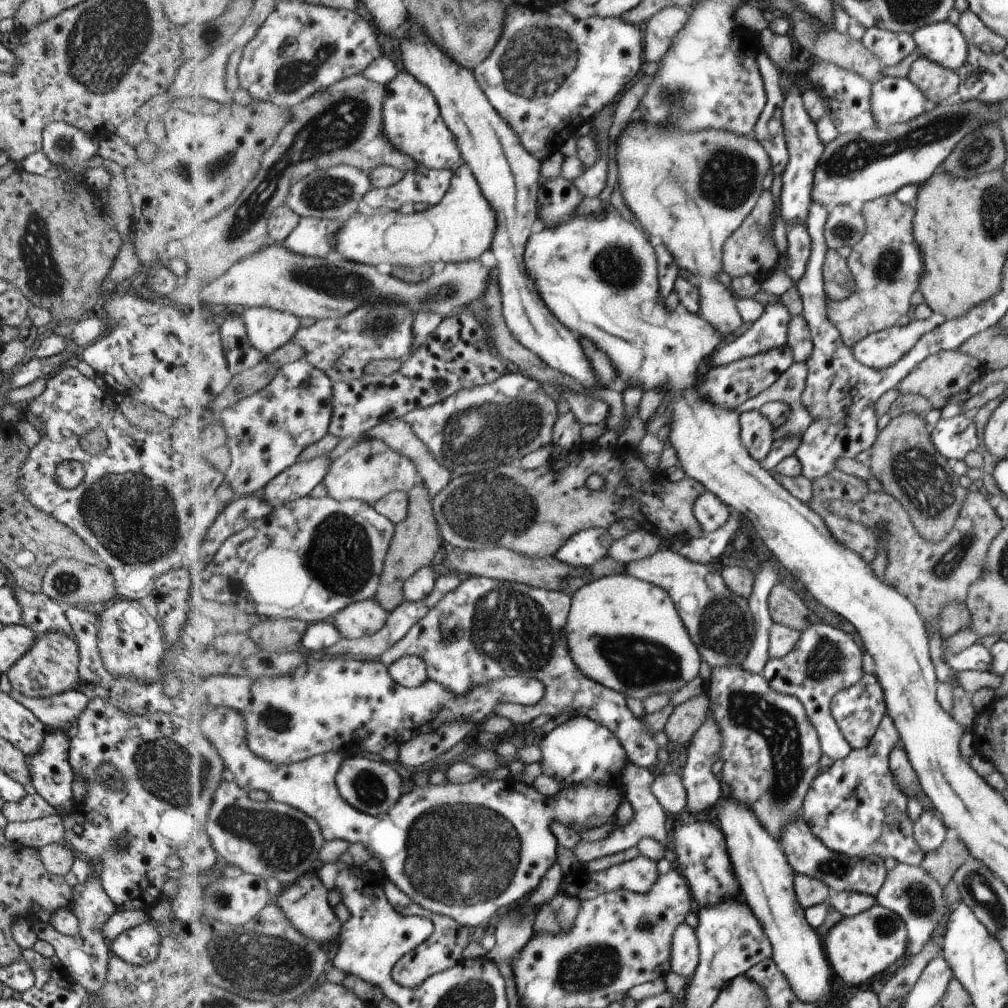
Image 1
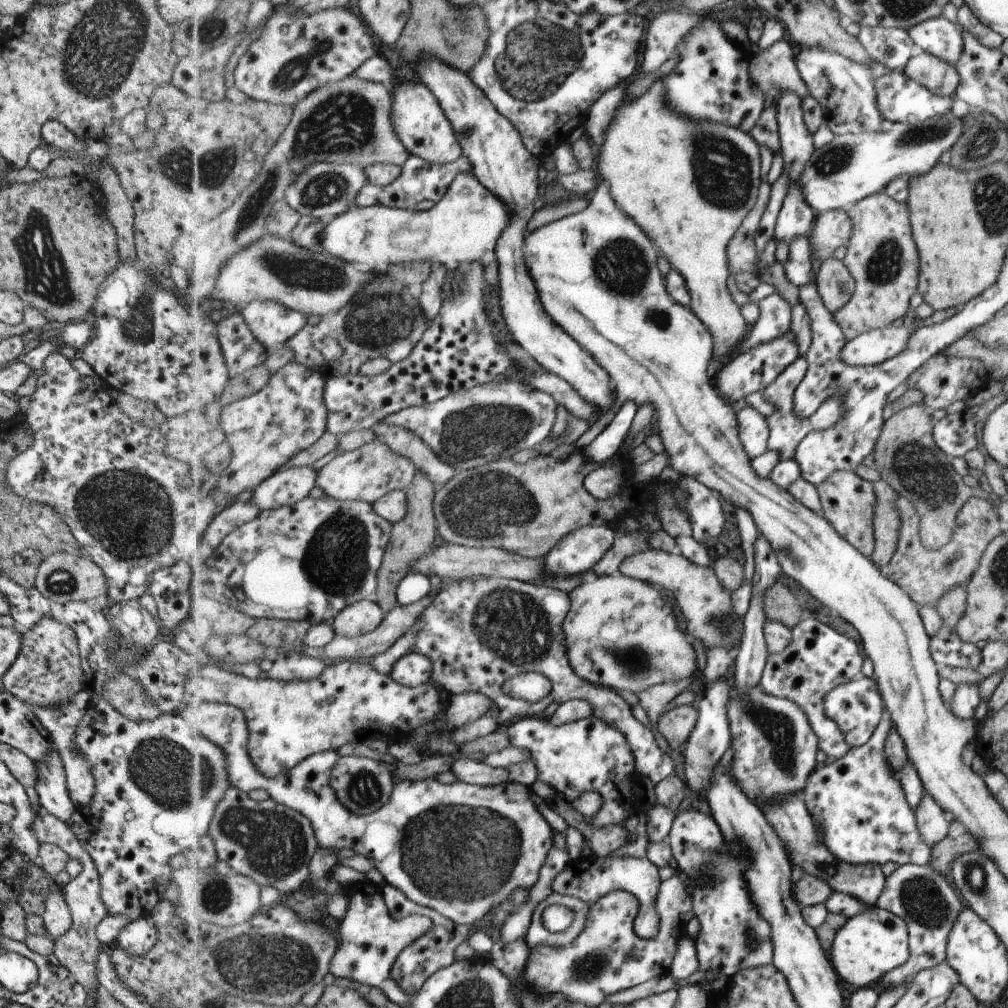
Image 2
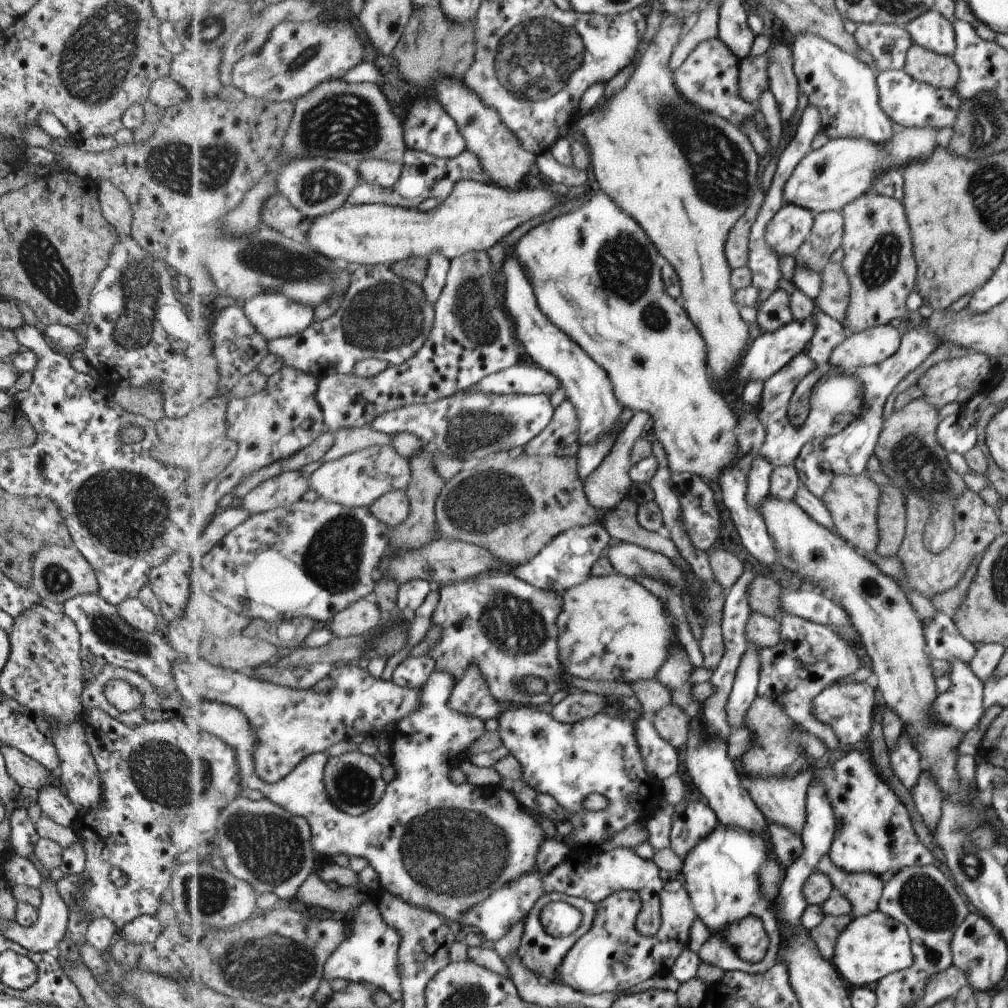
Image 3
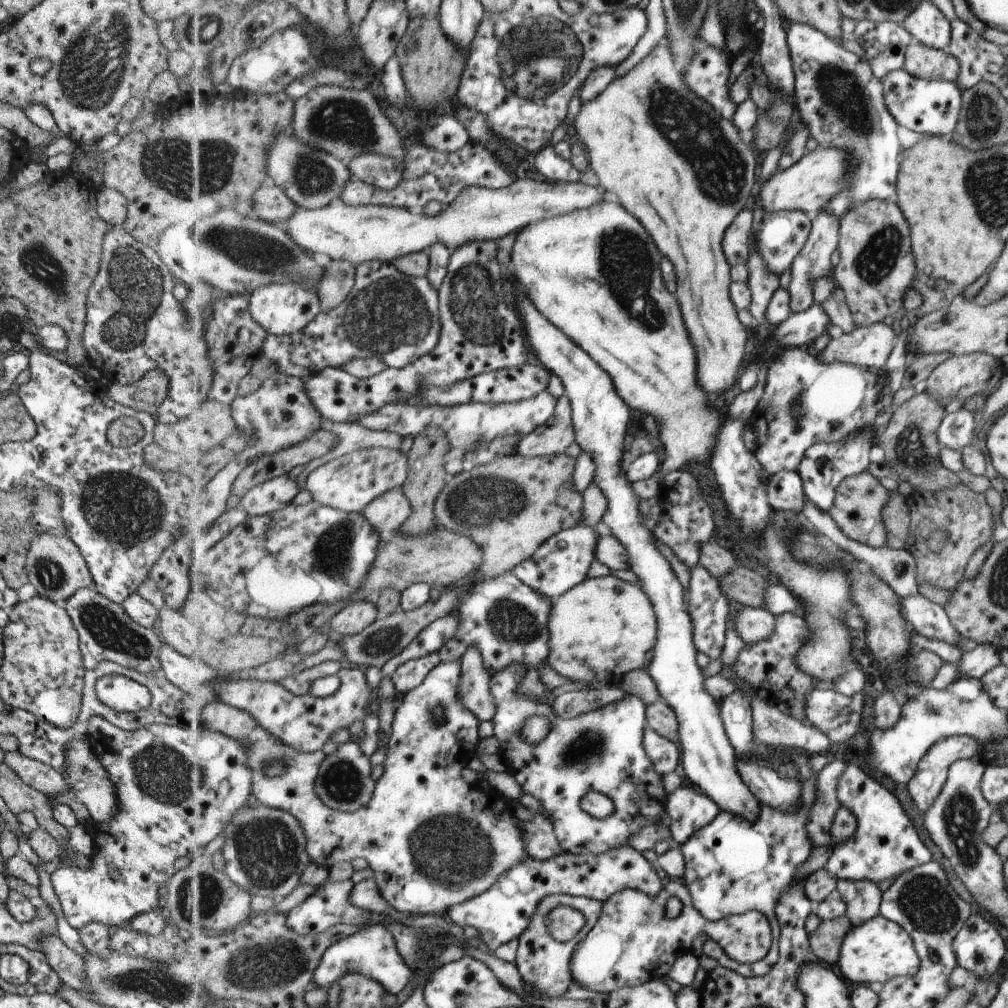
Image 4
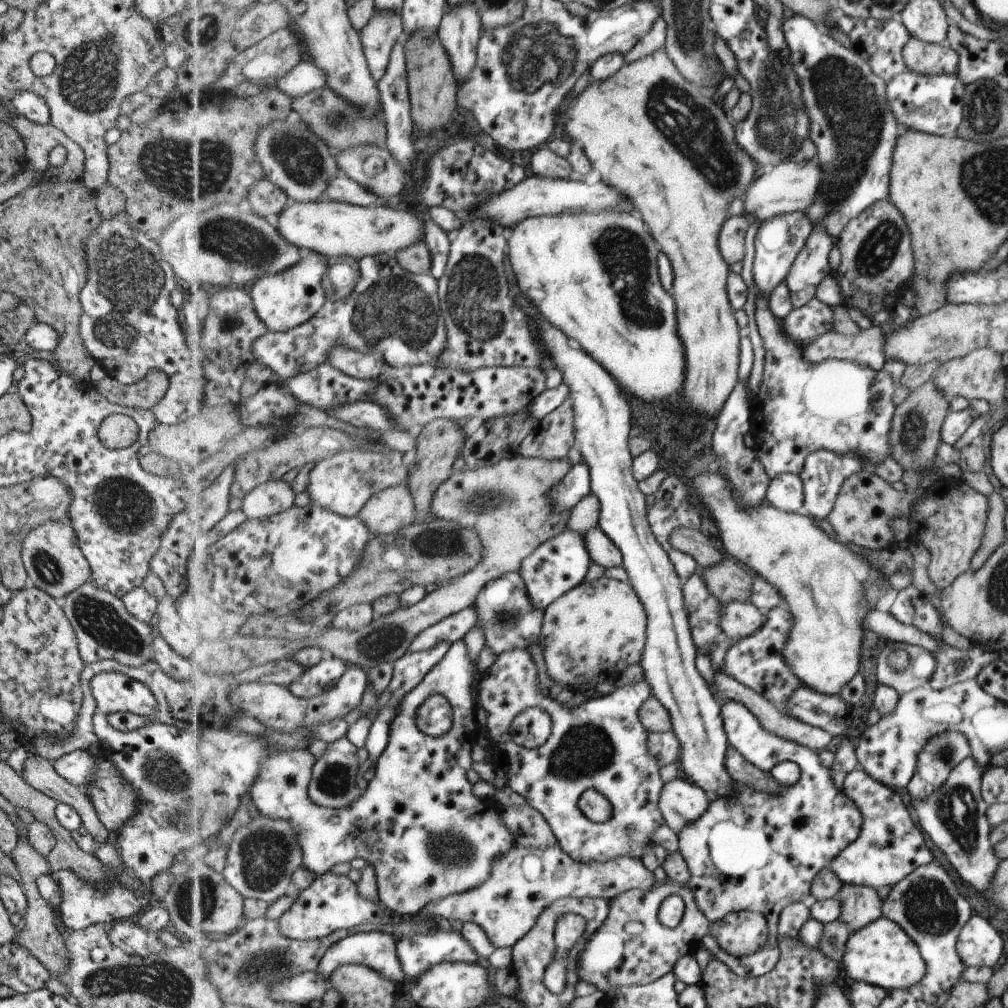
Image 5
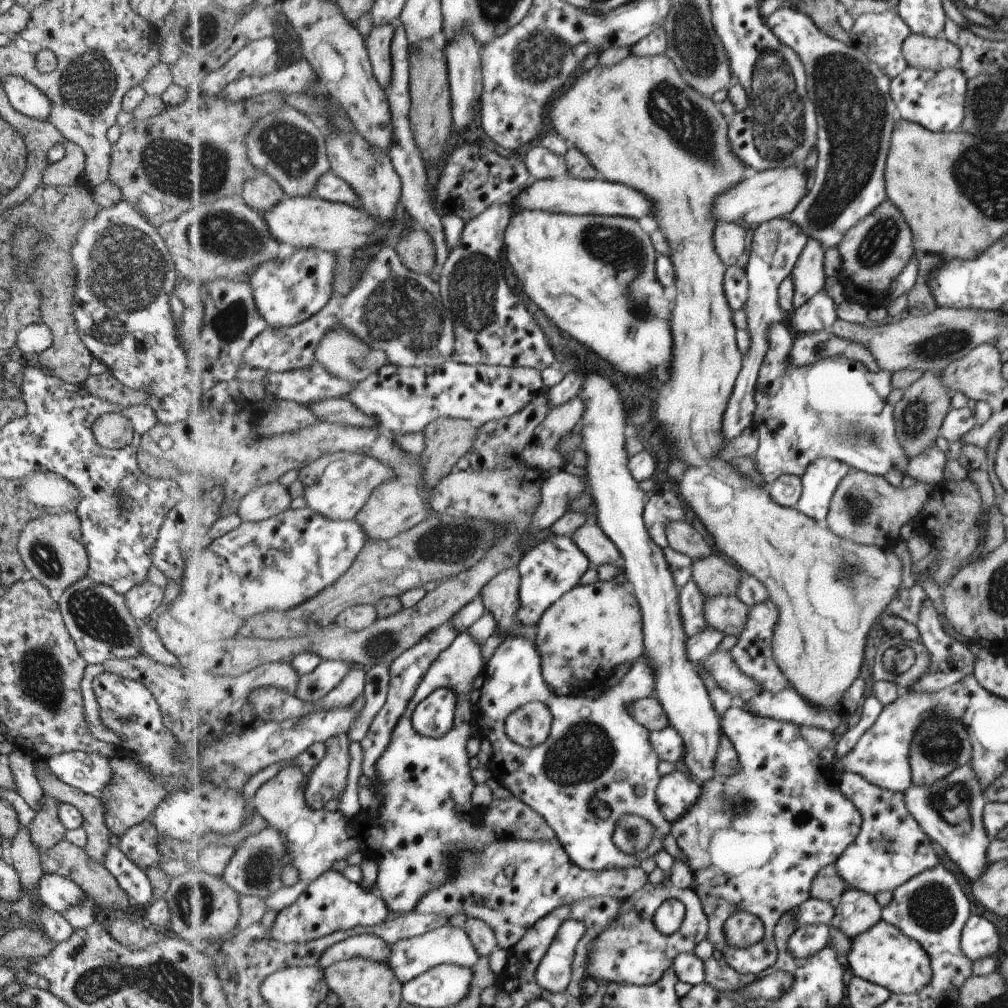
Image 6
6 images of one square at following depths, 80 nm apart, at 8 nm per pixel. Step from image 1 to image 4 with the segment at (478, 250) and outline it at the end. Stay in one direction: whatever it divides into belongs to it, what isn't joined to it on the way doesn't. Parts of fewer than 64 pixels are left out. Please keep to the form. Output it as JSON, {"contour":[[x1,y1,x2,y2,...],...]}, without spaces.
{"contour":[[519,179,498,189,467,187,435,216,427,216,422,212,415,214,408,208,389,205,348,205,343,199,337,199,320,209,298,207,294,217,287,223,288,233,299,246,311,252,321,252,328,260,349,261,357,267,367,261,393,263,413,253,429,253,439,243,454,252,475,241,498,241,537,221,592,207,604,197,609,196,599,185,548,184,547,181]]}

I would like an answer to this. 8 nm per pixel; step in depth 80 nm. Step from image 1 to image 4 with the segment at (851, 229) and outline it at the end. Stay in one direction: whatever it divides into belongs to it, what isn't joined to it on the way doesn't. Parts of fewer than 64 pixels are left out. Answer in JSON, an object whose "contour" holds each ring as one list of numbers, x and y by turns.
{"contour":[[831,211,819,212,813,215,812,229,801,252,795,257,791,268,791,282,789,290,791,295,791,308,793,313,800,313,809,310,816,302,813,294,813,281,816,278,825,277,835,267,831,266,831,254,840,248,840,226,842,221]]}

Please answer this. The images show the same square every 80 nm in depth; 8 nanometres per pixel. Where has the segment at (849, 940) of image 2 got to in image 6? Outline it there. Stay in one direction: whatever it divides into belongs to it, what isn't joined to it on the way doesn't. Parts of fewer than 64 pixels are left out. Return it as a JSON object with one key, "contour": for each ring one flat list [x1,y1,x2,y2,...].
{"contour":[[883,920,854,936,848,961,855,977,882,986,890,993,917,992,927,984,931,976,930,957,922,950,921,944]]}

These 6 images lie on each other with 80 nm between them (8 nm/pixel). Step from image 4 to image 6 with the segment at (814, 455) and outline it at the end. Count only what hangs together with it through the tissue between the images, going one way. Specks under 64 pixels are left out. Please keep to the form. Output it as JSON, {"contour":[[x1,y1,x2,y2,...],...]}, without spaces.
{"contour":[[816,458,802,476,802,500,796,508,815,520,827,519,834,494,851,470,850,464,836,458]]}

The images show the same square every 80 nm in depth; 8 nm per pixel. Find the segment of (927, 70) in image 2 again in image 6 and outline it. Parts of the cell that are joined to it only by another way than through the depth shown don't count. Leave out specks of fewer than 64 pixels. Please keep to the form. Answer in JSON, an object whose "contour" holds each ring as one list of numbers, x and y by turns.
{"contour":[[910,33,902,45,907,66,938,71,953,69,958,64,959,50,944,38,931,38]]}

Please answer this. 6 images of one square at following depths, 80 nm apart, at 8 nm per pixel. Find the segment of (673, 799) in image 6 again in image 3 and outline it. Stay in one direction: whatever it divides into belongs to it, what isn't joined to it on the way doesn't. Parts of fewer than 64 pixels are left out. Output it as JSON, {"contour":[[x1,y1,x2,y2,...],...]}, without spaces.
{"contour":[[686,800,676,804,670,846,684,862,696,845,719,826,717,818,715,811,707,804]]}

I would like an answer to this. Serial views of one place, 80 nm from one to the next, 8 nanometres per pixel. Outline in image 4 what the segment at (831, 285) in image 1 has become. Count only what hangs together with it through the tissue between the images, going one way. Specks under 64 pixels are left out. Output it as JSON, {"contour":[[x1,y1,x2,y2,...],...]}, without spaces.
{"contour":[[835,269,827,277,834,282,834,293,819,305,825,309,832,324,839,326,845,333,853,332,856,329,854,315,846,301,846,292,838,281]]}

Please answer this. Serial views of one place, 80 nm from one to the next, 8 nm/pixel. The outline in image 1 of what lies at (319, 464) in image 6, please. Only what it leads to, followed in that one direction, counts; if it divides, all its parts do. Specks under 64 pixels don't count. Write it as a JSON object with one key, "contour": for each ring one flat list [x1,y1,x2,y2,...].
{"contour":[[372,437,359,442,349,452,336,458,323,483,326,484,329,496,333,498,340,501,359,499,374,505,395,491,405,491,409,494,421,481,414,459,402,455,384,440]]}

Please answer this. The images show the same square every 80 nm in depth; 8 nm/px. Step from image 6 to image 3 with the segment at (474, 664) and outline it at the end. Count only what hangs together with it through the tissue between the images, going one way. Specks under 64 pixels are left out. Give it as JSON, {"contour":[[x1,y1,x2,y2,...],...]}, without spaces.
{"contour":[[435,670,421,688,420,708,398,724,399,732,391,747,390,760,396,776,389,782,383,800,362,815,349,814,332,801,325,782,325,767,331,758,327,752,304,758,284,779,268,783,257,774,254,761,256,732,242,710,217,701,193,701,182,714,182,719,194,729,201,726,209,734,222,738,223,742,236,750,240,786,244,793,258,789,263,798,280,804,310,822,317,858,329,861,336,854,363,857,379,873,380,892,389,891,409,904,443,915,456,925,465,913,485,902,507,883,535,871,541,847,546,840,539,820,524,809,525,806,510,790,501,785,481,788,469,782,456,783,451,778,451,773,459,770,463,762,471,758,471,753,468,753,471,746,487,732,485,720,481,717,466,715,451,708,450,698,456,684,457,680,450,671]]}

